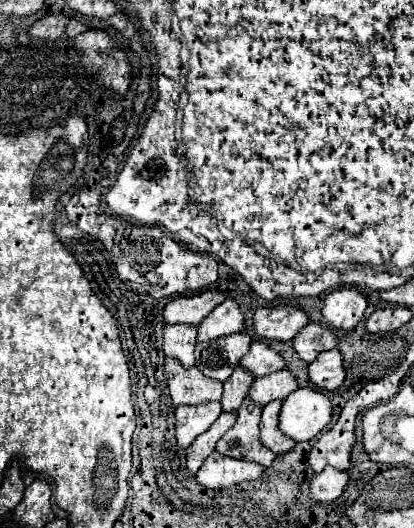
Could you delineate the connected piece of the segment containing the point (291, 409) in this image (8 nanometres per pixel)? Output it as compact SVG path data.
M295 389L283 399L279 429L293 441L311 441L331 421L331 401L315 389Z

